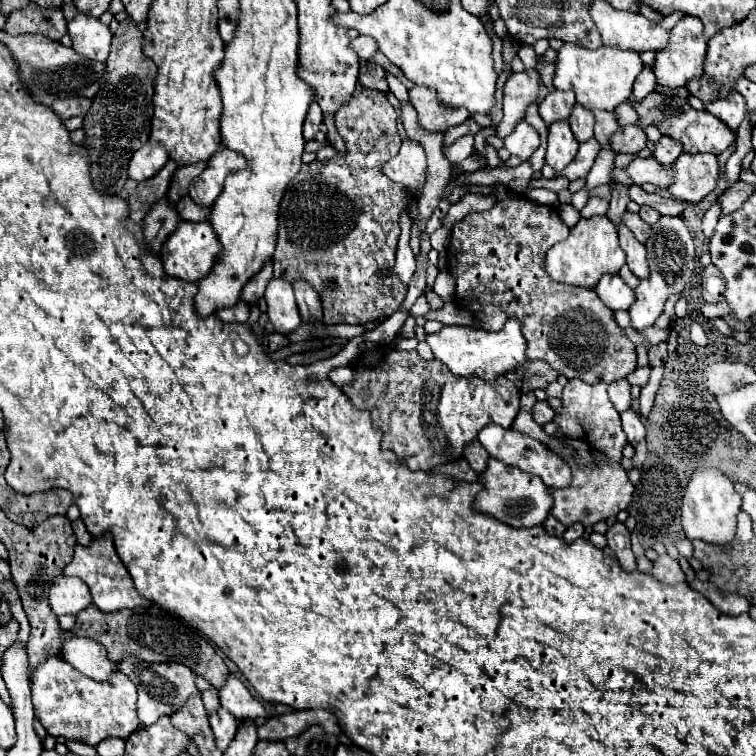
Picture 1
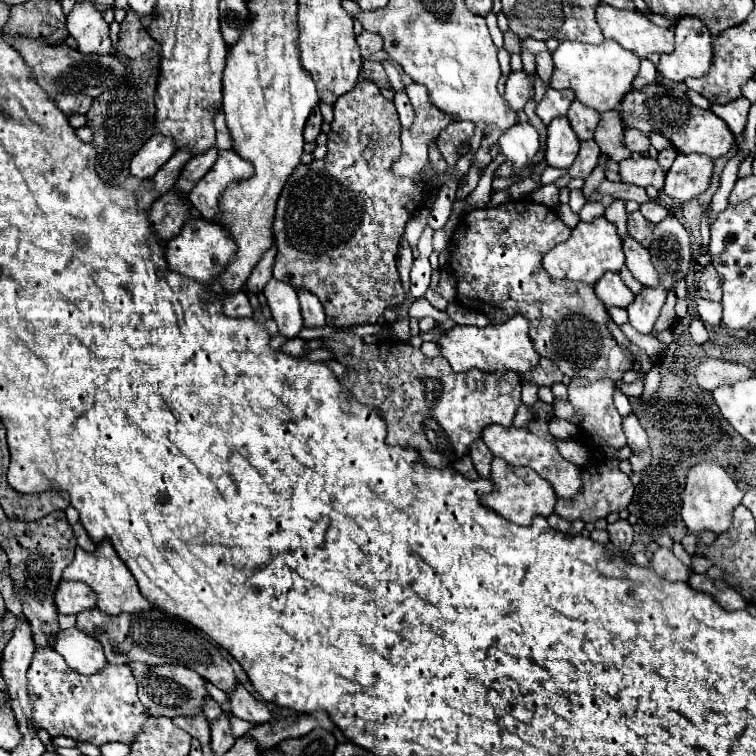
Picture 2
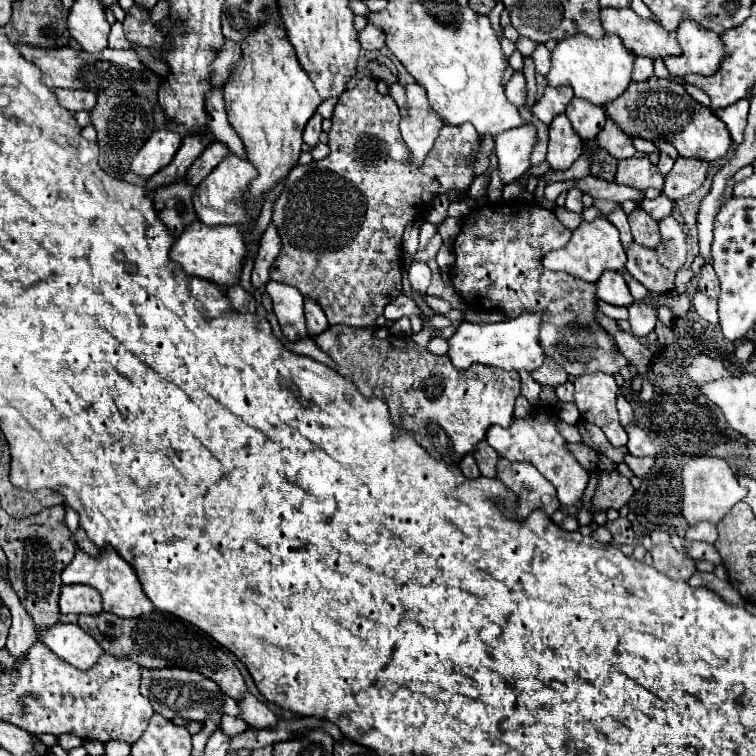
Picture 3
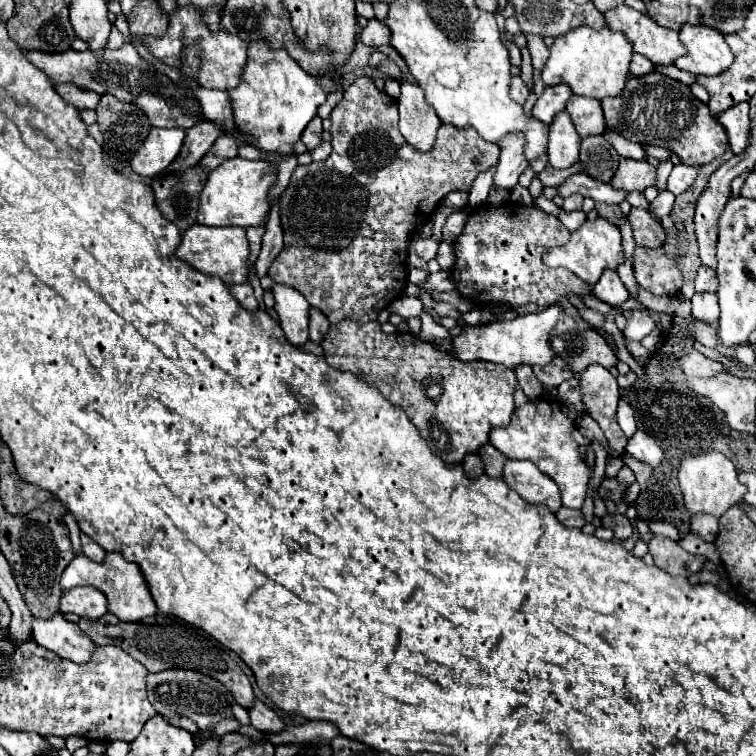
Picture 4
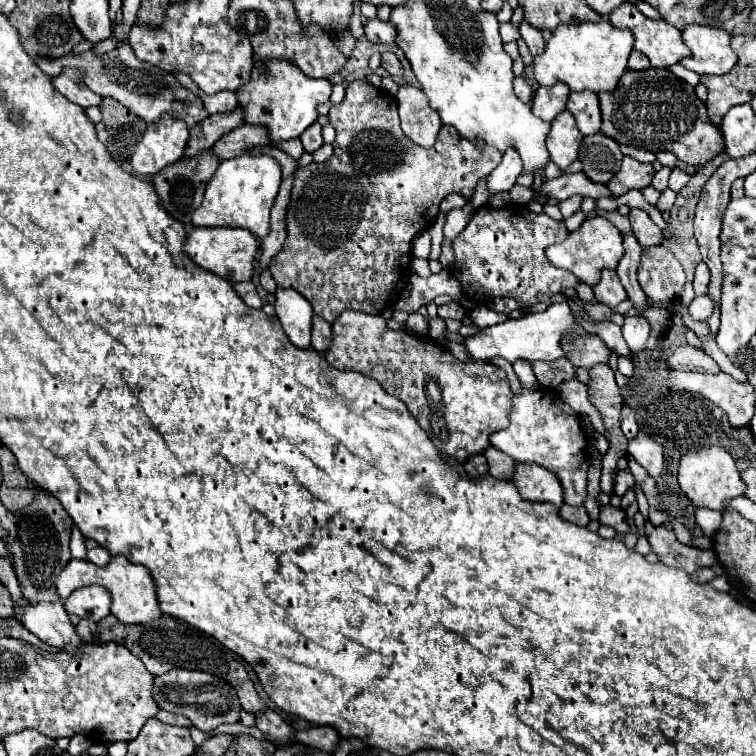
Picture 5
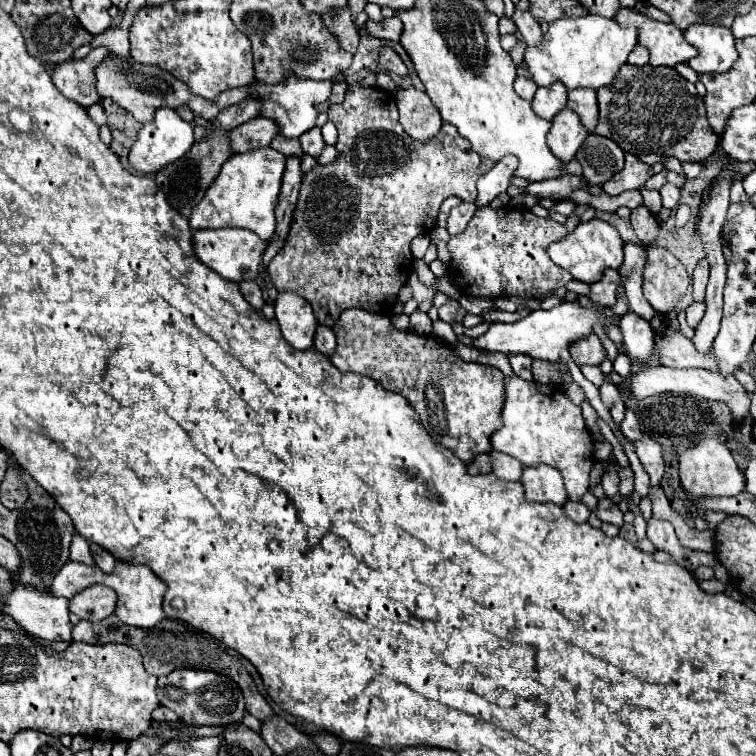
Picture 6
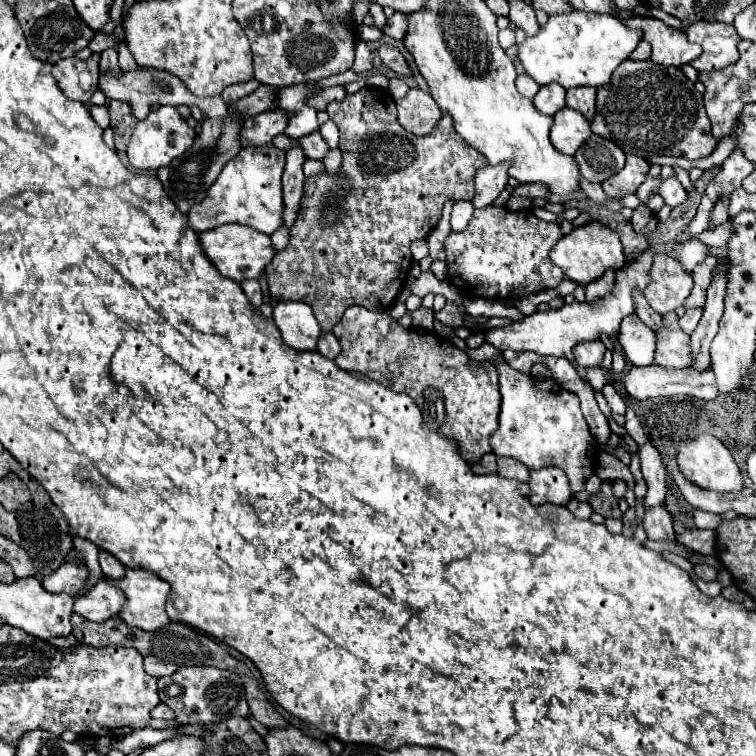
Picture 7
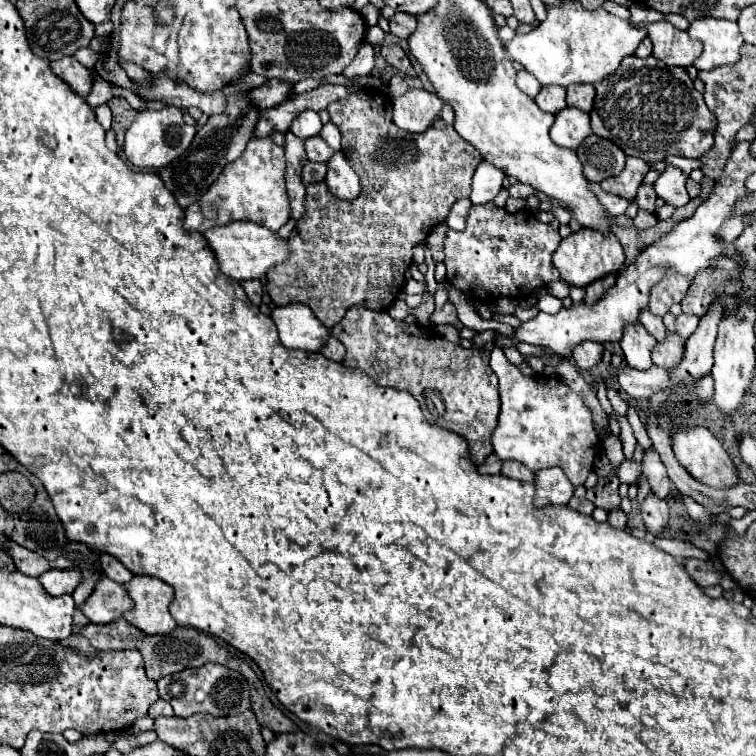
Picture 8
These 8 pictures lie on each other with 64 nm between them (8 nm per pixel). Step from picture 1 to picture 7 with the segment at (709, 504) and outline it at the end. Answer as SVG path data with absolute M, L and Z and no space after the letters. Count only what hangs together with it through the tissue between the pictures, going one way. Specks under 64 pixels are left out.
M700 434L696 440L680 442L676 462L678 462L678 468L684 474L684 478L700 488L714 490L714 492L738 492L744 488L742 472L736 466L730 450L718 438L714 438L710 434Z

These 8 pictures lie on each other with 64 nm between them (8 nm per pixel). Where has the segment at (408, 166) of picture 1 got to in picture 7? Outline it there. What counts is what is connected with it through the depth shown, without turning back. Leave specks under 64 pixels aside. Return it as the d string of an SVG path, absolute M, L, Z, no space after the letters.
M410 88L408 94L396 102L398 106L398 122L416 136L426 136L442 118L438 104L432 100L428 92L420 88Z

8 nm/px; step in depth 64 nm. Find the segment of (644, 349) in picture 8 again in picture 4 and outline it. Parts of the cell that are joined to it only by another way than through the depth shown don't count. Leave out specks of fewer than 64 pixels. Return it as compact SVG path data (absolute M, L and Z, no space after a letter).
M638 308L638 310L632 310L632 316L628 318L628 326L624 330L624 336L630 340L642 340L654 328L656 328L656 324L654 324L654 318L650 316L650 310Z

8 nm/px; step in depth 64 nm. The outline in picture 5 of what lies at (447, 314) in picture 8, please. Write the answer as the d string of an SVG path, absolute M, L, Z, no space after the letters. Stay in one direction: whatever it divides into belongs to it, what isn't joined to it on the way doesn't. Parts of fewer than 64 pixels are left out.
M450 302L450 304L444 304L444 306L438 306L438 316L440 318L454 318L454 320L462 320L466 316L466 310L456 304L456 302Z

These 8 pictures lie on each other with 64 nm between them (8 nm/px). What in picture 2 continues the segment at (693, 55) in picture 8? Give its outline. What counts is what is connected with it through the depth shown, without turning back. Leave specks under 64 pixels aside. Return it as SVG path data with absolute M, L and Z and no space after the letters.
M598 4L596 22L604 38L616 40L622 48L636 52L640 58L648 54L668 54L674 48L674 32L656 26L636 10L616 10L608 4Z

